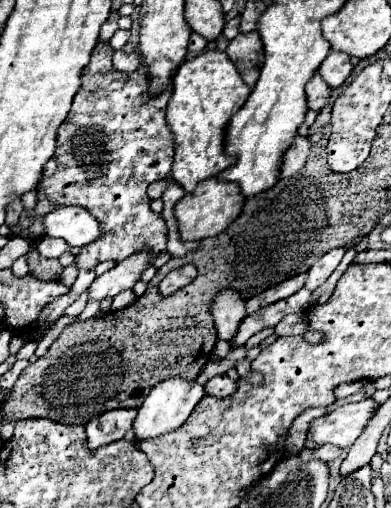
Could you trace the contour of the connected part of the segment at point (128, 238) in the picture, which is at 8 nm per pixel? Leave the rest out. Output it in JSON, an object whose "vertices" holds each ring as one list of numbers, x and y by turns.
{"vertices":[[98,44,94,48,92,60,82,72,82,86,74,96,72,110,58,128,56,152,44,164,34,216,30,218,24,212,20,220,20,236,34,240,44,236,40,224,44,212,50,212,56,204,78,204,100,222,104,234,80,248,80,254,74,258,78,266,76,282,70,286,70,292,58,296,52,304,42,308,32,324,32,330,28,330,30,336,38,336,52,322,56,322,62,312,88,288,88,284,92,284,98,262,122,262,142,250,166,250,166,222,162,214,150,210,146,188,154,180,166,178,172,166,174,144,166,124,166,104,172,88,150,98,146,94,148,76,114,70,112,54,114,52,108,44]]}

